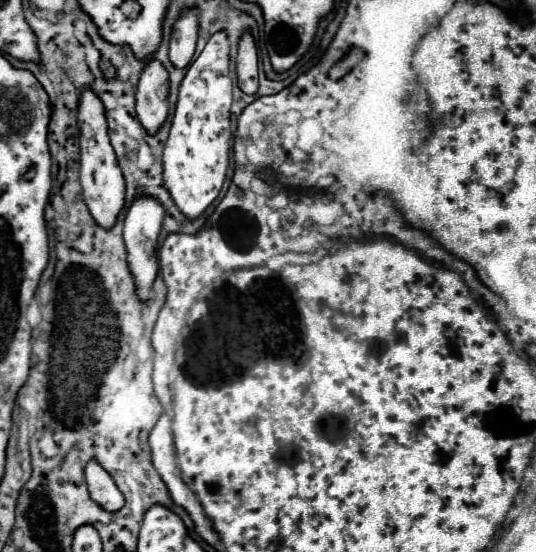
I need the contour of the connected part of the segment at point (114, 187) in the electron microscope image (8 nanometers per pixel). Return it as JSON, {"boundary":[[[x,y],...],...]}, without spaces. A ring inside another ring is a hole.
{"boundary":[[[85,88],[79,94],[77,106],[77,122],[79,122],[79,146],[81,146],[81,186],[83,186],[83,200],[93,214],[95,222],[103,228],[111,228],[117,220],[117,214],[125,206],[125,182],[121,168],[117,164],[115,150],[109,142],[107,134],[107,118],[105,106],[101,98],[91,90]]]}

